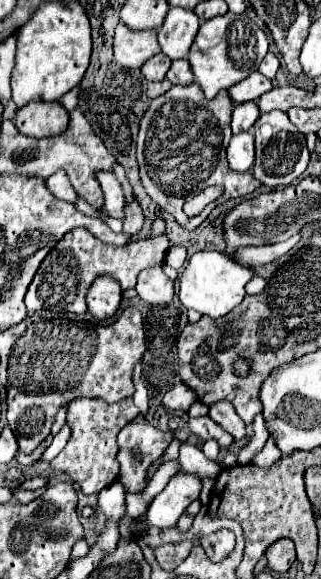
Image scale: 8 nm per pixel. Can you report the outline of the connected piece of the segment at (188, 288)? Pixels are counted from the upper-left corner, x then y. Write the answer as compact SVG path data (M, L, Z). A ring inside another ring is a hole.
M199 251L187 261L179 277L179 299L187 309L195 309L213 319L227 315L245 297L245 285L253 277L253 269L241 267L227 253Z

